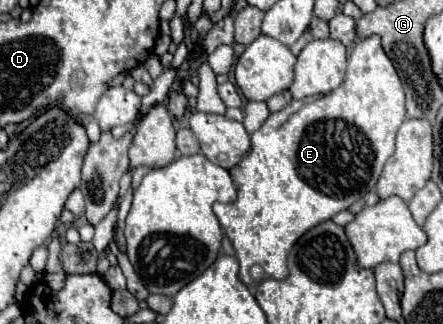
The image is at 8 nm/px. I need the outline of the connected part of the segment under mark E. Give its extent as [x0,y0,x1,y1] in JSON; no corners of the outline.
[214,36,406,284]

